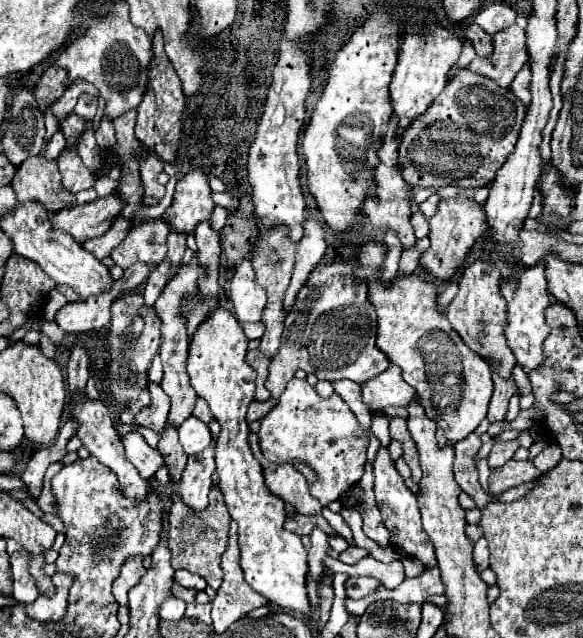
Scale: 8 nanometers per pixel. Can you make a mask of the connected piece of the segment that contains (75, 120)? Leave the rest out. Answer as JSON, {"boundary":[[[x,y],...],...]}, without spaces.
{"boundary":[[[76,114],[68,116],[68,120],[64,120],[64,128],[62,128],[64,138],[66,138],[66,146],[72,148],[76,138],[80,138],[84,134],[84,130],[86,130],[86,120],[84,118],[80,118]]]}

